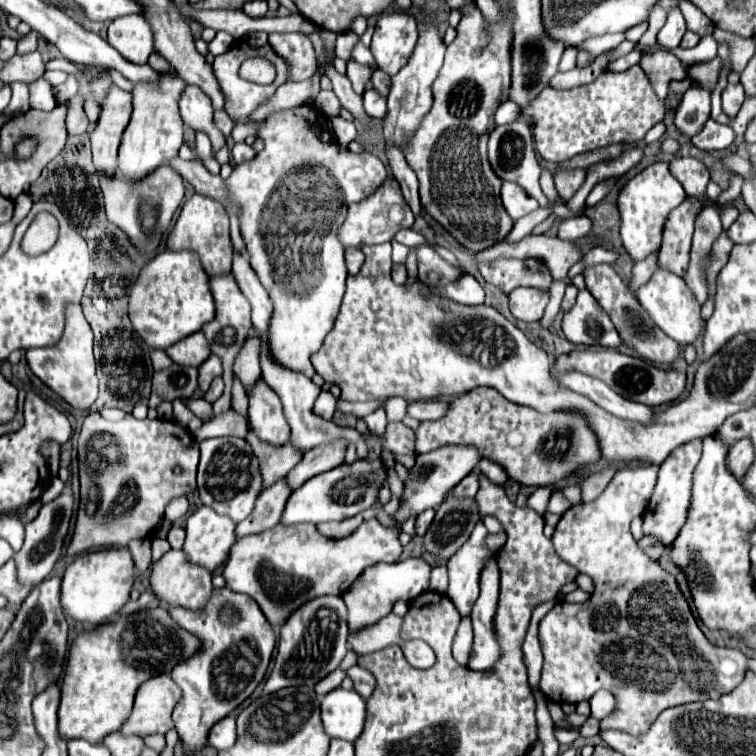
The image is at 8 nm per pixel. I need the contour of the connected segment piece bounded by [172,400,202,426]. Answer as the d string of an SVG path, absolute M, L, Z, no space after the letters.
M174 400L172 406L174 406L174 420L176 420L178 424L182 424L182 426L200 426L200 424L202 424L202 420L196 418L196 416L184 406L184 402Z

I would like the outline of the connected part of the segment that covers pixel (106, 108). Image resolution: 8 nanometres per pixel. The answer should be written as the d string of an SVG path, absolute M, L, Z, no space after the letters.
M114 86L106 104L102 106L100 120L90 134L94 168L98 176L112 178L116 174L116 152L120 146L122 132L132 116L132 94Z

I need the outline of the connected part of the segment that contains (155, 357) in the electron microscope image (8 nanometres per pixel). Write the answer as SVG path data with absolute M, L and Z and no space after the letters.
M152 350L152 366L154 366L154 370L168 368L170 364L172 364L172 360L164 350Z

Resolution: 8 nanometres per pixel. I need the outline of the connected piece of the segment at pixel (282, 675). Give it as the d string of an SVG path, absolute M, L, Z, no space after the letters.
M322 596L304 604L290 616L282 626L278 656L274 670L266 680L264 695L282 690L286 686L316 686L322 678L334 672L348 650L348 628L346 628L346 606L340 596Z

